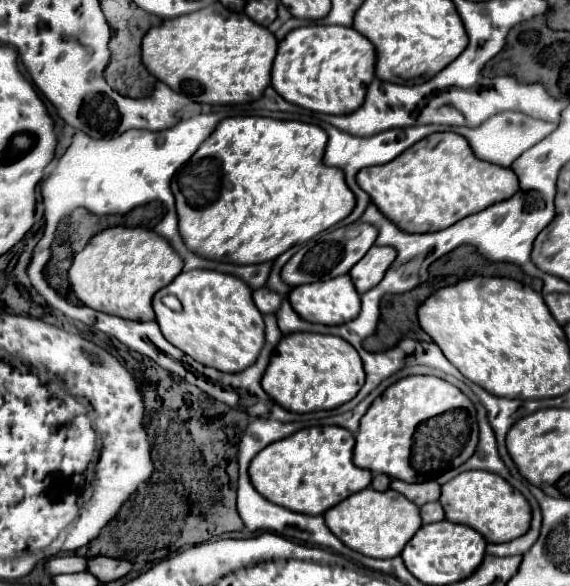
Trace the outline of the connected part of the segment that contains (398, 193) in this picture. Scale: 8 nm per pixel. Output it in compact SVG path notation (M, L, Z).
M455 132L431 134L401 152L393 162L361 170L357 184L405 232L437 232L473 212L511 198L519 190L513 170L479 160L467 140Z

